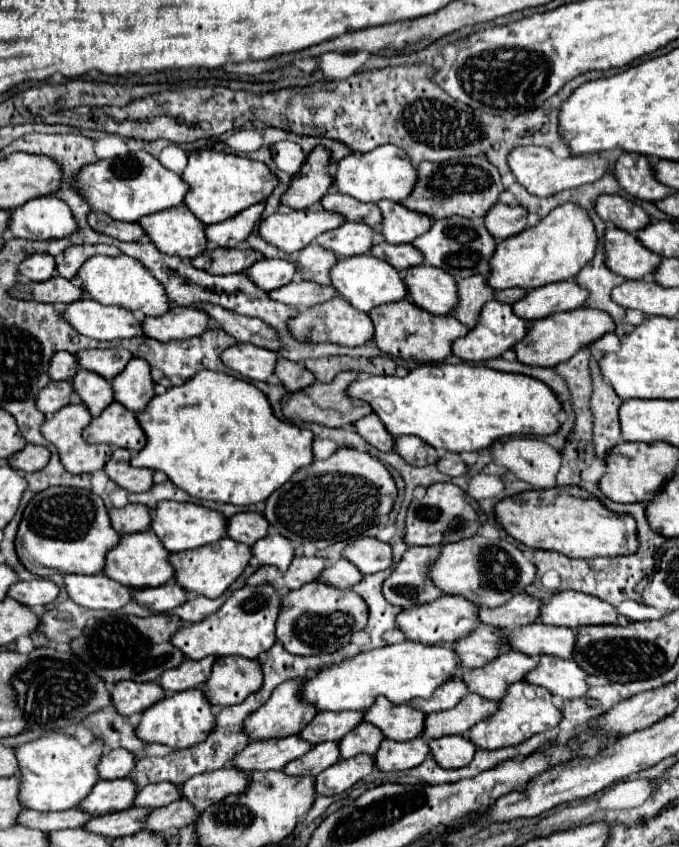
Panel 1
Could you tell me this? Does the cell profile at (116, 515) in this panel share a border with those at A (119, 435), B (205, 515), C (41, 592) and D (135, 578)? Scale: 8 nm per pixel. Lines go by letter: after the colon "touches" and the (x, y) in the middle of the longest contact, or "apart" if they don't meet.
A: apart
B: touches (151, 520)
C: apart
D: touches (135, 532)

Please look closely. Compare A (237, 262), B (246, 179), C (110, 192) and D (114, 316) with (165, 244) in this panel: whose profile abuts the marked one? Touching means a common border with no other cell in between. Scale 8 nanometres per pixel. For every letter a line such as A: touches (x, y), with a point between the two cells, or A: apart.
A: touches (200, 253)
B: touches (194, 214)
C: touches (159, 211)
D: apart

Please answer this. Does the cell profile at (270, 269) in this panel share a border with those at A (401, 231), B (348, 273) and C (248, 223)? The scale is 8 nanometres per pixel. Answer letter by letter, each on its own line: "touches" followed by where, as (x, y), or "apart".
A: apart
B: apart
C: apart

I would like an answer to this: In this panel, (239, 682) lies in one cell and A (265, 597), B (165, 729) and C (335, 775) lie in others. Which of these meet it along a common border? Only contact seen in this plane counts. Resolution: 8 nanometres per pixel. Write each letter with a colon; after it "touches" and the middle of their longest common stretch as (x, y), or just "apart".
A: touches (237, 655)
B: touches (207, 695)
C: apart

